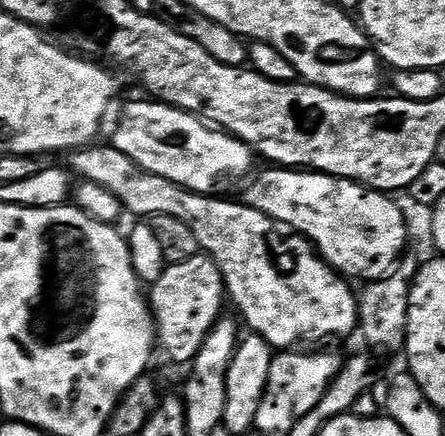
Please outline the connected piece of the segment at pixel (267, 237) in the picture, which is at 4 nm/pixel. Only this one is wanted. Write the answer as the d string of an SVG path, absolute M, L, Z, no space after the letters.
M92 144L84 149L76 150L70 155L71 166L70 169L74 171L82 181L92 182L93 184L101 184L101 188L109 188L109 192L113 192L117 196L120 203L122 203L126 213L140 214L139 218L143 220L150 220L157 216L173 216L177 220L181 220L181 224L189 224L189 228L193 228L193 236L197 236L197 244L199 245L200 251L206 254L208 258L214 260L217 264L217 268L221 272L223 277L223 284L225 287L225 294L228 299L231 298L235 301L235 306L239 309L238 317L244 318L247 321L247 330L260 334L267 343L272 346L276 351L287 352L292 349L291 346L294 342L315 342L318 338L327 338L330 334L347 334L352 329L356 329L359 320L359 300L356 291L351 291L352 283L348 279L344 278L343 275L338 274L334 268L328 262L323 261L319 257L318 250L302 236L287 236L291 238L282 238L280 227L275 223L269 216L265 216L260 210L255 210L252 206L244 204L242 201L239 202L226 202L223 198L215 198L219 196L212 196L211 194L198 194L192 190L185 189L184 186L178 186L173 184L173 180L165 180L165 176L153 176L153 172L145 172L145 168L141 168L133 160L129 160L129 156L122 154L116 146L110 144Z

